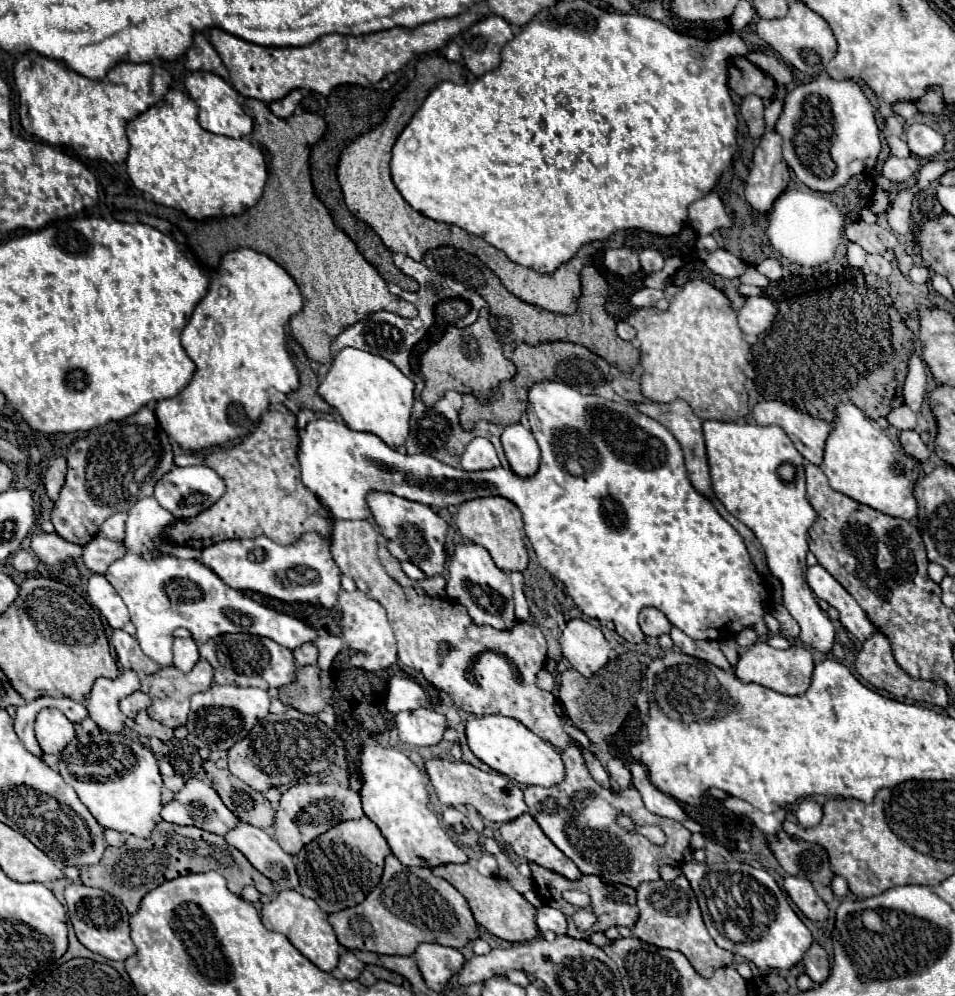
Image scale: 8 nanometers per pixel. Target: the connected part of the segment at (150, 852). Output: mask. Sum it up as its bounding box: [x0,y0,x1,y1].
[79,822,273,914]

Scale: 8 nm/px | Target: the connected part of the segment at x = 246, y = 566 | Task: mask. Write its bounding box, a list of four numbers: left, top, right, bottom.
[199,532,341,608]

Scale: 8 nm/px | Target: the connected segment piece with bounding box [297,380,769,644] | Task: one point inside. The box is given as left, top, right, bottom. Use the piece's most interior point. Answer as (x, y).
(611, 513)

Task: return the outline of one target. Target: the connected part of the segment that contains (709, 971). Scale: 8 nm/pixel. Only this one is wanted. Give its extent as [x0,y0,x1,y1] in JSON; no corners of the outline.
[631,874,735,978]

